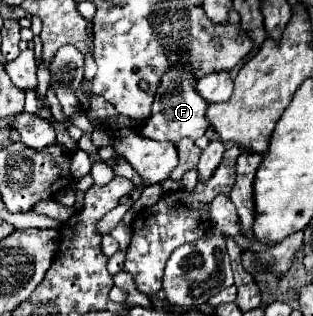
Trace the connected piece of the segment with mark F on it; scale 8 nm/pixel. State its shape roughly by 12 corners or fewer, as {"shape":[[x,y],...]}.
{"shape":[[171,65],[141,135],[203,137],[207,101],[191,65]]}

